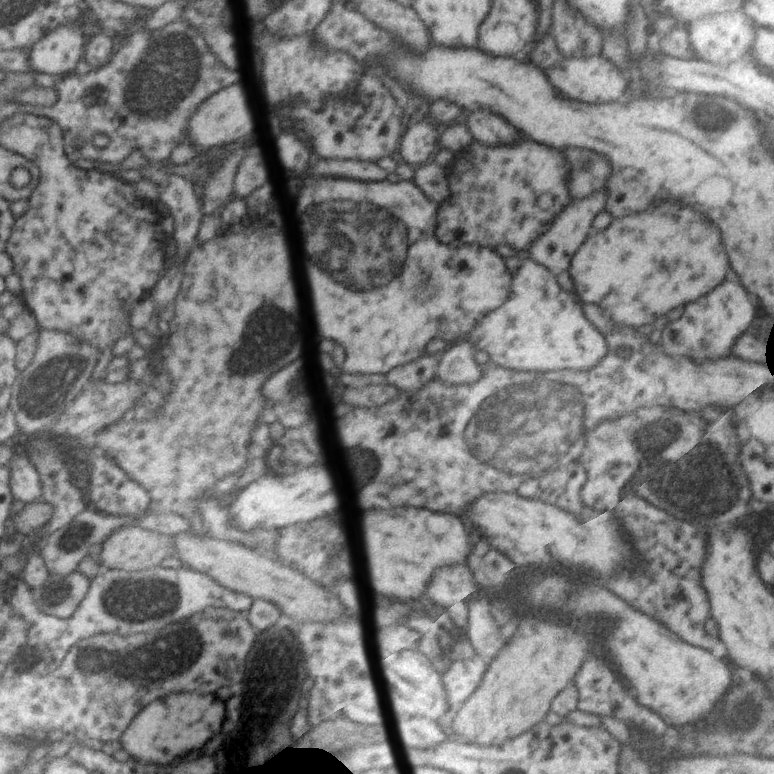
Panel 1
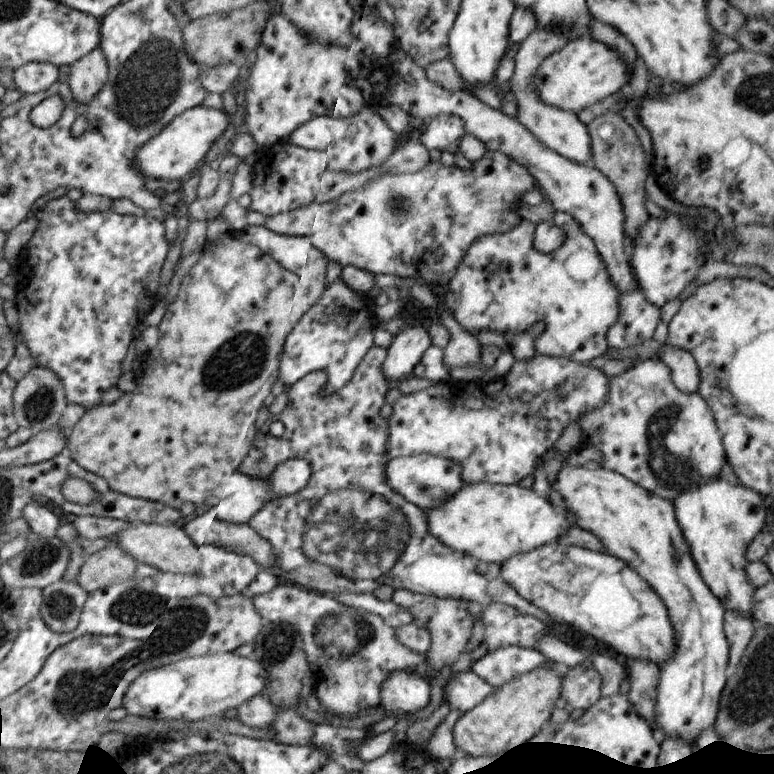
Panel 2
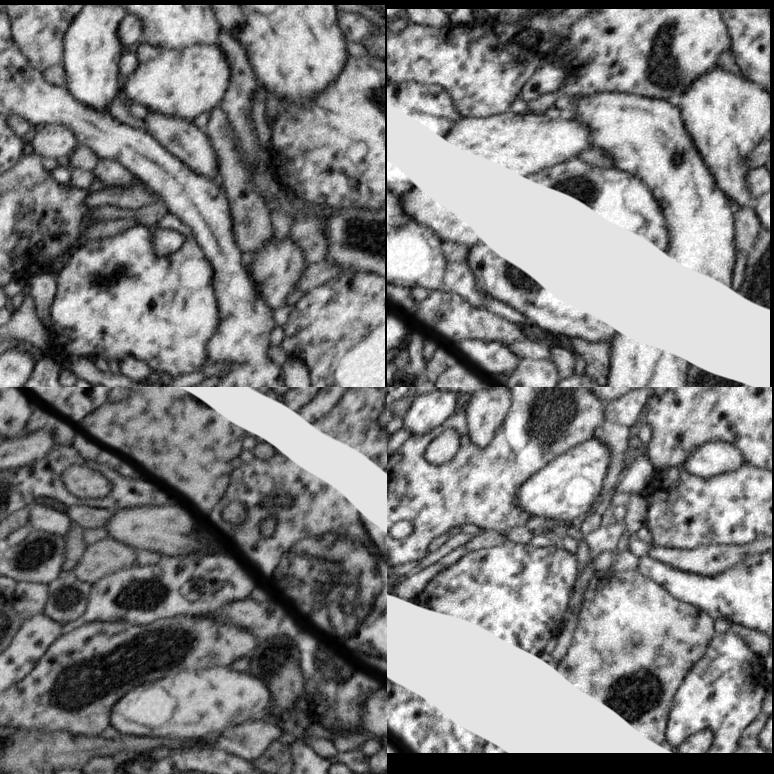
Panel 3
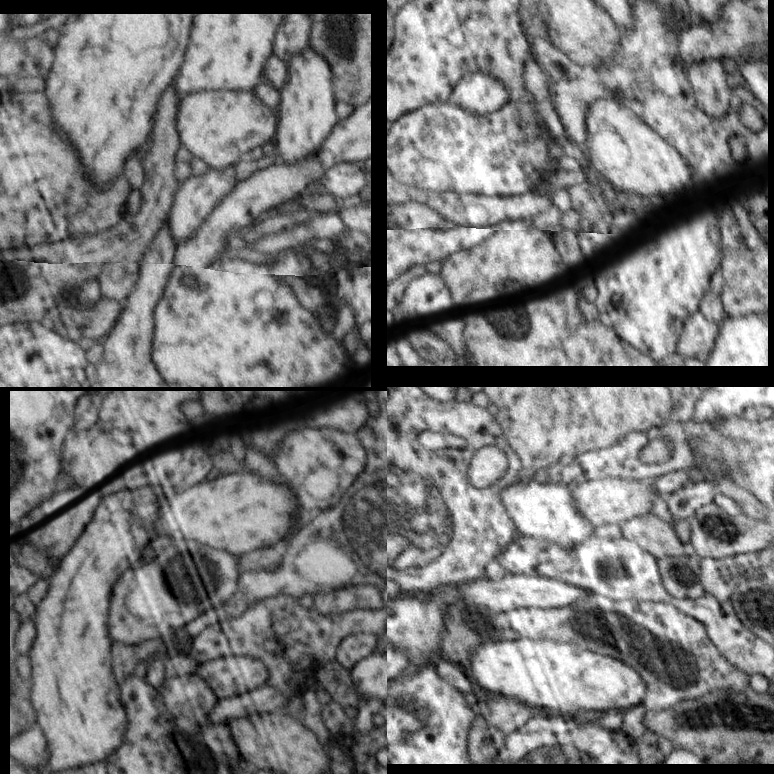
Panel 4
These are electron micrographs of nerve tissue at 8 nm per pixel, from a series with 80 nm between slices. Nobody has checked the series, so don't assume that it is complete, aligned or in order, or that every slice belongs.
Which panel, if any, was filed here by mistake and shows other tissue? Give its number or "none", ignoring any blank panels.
none

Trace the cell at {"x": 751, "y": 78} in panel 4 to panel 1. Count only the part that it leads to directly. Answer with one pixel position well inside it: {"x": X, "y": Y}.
{"x": 58, "y": 54}

